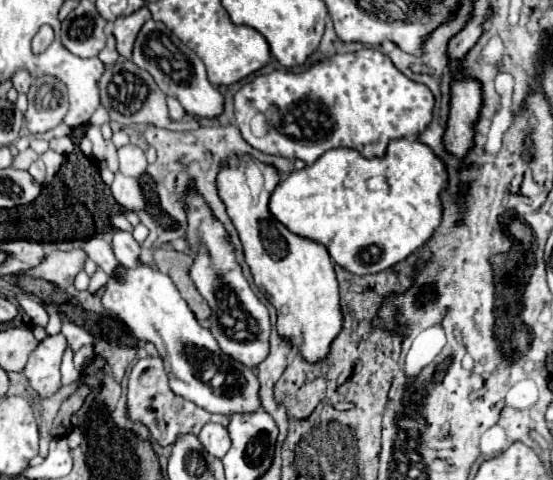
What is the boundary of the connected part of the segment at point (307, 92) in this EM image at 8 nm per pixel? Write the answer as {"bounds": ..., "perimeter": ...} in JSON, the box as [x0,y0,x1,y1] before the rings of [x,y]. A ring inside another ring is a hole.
{"bounds":[235,49,435,165],"perimeter":[[[363,49],[355,53],[335,55],[329,61],[317,63],[301,73],[279,69],[267,75],[257,75],[253,81],[245,83],[235,93],[235,117],[241,135],[257,151],[281,155],[287,159],[301,159],[307,165],[311,165],[325,151],[339,147],[355,149],[367,159],[381,157],[391,139],[399,137],[415,139],[429,125],[433,103],[435,103],[433,93],[425,85],[407,79],[399,69],[395,69],[395,65],[387,55],[383,55],[377,49]],[[259,113],[265,115],[267,121],[267,133],[263,137],[253,135],[251,131],[251,119]]]}

